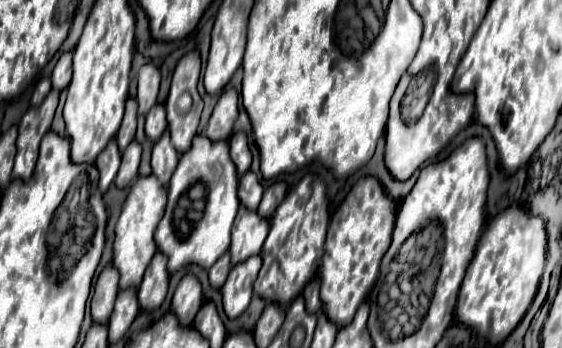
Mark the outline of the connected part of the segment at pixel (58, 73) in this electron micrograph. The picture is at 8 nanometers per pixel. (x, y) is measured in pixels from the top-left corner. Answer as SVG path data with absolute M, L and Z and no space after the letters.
M71 52L61 54L61 58L51 74L51 82L53 82L53 88L57 92L61 92L69 86L69 82L71 82Z

